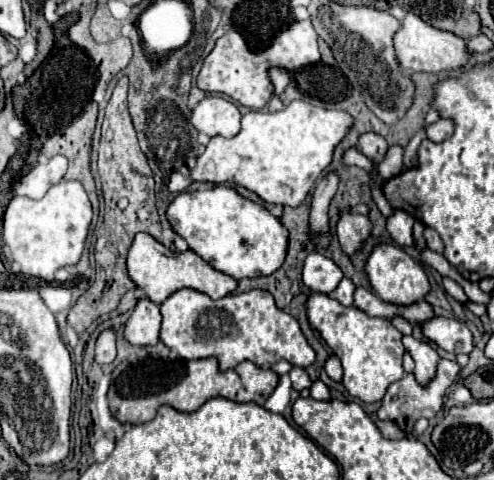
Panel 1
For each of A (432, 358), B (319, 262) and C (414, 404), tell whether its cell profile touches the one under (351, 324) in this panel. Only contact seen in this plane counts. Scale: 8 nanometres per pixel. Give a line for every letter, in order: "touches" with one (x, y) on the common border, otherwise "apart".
A: touches (402, 343)
B: touches (320, 292)
C: touches (390, 384)

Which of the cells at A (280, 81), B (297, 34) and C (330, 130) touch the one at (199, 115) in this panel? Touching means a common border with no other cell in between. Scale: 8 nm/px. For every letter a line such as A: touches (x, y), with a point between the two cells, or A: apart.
A: apart
B: touches (226, 97)
C: touches (230, 136)

